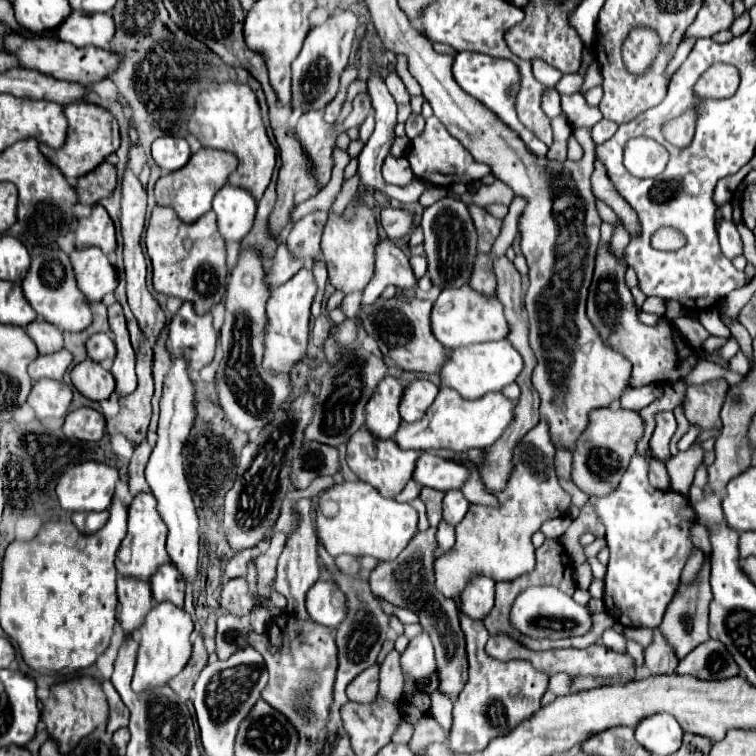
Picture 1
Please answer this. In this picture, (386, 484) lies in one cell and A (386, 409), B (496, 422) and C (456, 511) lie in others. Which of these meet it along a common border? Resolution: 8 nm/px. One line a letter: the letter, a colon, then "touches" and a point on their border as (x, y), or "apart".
A: touches (376, 435)
B: touches (404, 449)
C: apart

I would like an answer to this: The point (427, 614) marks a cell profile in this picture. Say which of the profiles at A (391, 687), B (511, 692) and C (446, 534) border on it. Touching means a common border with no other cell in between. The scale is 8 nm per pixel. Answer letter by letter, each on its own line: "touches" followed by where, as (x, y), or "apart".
A: apart
B: touches (465, 648)
C: touches (436, 543)

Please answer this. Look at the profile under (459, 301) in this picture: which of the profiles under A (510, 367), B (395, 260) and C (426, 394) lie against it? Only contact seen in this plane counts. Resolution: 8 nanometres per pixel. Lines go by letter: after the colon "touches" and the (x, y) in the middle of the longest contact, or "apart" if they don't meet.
A: touches (477, 343)
B: apart
C: apart

